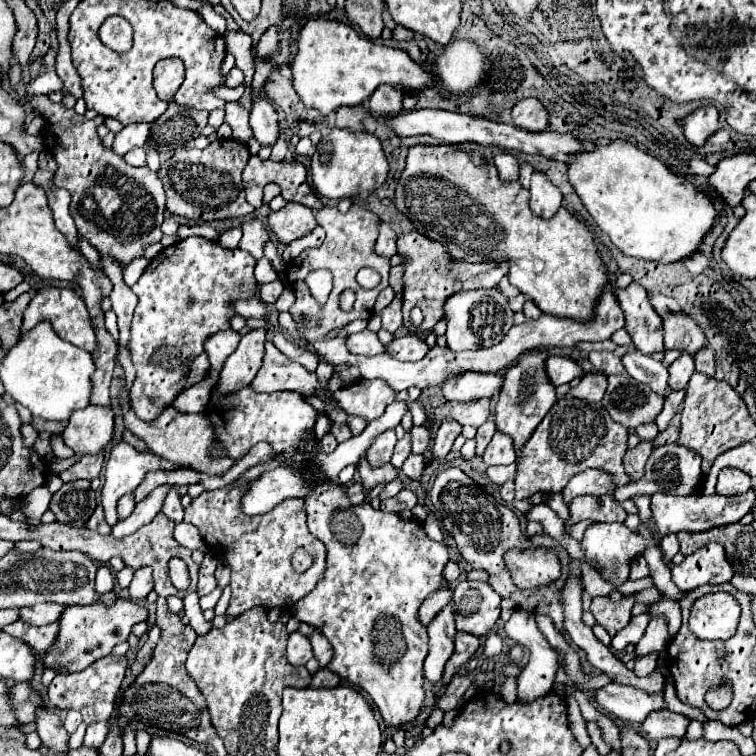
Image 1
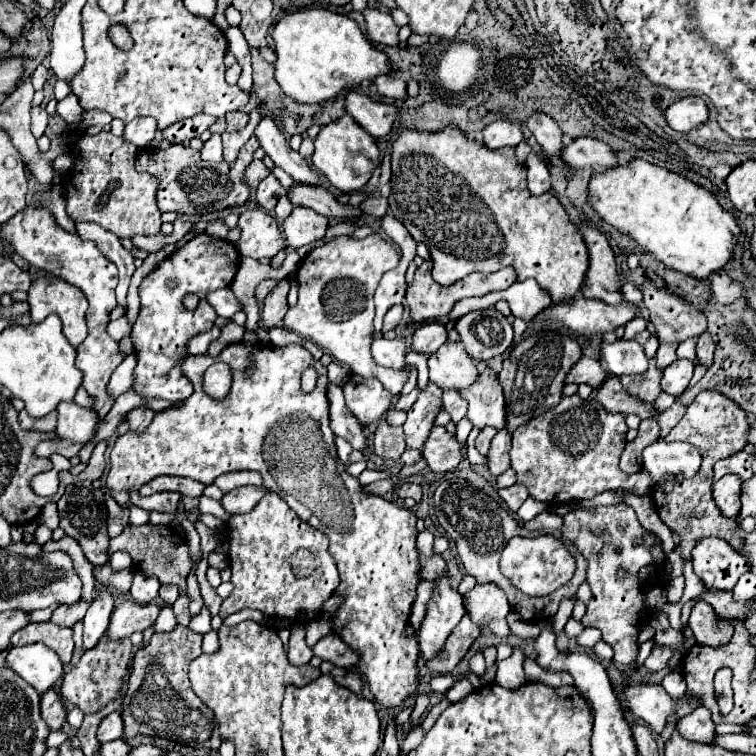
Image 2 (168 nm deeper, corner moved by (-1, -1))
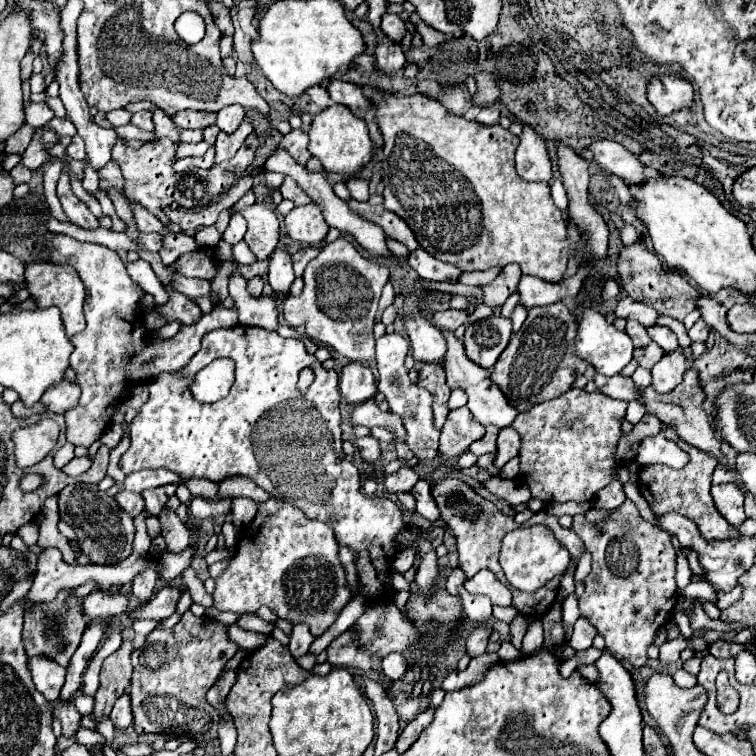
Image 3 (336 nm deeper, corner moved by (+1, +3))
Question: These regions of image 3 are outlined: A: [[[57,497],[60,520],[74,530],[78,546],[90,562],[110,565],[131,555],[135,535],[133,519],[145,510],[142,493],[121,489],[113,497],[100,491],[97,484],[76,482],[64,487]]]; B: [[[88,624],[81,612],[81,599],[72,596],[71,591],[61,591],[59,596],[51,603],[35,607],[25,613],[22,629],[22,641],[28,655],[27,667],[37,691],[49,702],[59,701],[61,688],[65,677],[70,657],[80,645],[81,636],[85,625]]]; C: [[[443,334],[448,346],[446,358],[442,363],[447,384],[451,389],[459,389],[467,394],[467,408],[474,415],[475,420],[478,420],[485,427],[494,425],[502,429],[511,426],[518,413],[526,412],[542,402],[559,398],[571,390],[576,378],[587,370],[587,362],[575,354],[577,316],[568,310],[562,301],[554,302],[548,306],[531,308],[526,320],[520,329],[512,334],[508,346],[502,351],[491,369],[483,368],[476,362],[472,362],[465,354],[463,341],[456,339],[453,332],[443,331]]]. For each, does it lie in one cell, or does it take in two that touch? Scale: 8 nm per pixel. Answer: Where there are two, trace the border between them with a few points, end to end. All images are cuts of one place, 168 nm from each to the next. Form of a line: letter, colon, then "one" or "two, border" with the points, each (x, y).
A: two, border (115, 497), (117, 505), (132, 519)
B: two, border (28, 656), (35, 654), (48, 655), (64, 667)
C: two, border (491, 369), (490, 378), (503, 393), (507, 401), (519, 412)

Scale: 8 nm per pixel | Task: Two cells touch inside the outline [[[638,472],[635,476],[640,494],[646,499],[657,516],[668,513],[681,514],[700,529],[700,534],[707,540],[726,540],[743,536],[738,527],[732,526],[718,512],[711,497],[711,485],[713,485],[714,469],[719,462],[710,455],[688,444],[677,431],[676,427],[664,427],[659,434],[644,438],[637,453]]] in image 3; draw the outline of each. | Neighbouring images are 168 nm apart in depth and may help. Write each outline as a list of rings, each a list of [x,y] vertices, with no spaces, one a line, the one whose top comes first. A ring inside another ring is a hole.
[[[664,427],[662,431],[668,440],[676,442],[686,452],[690,460],[687,466],[678,470],[670,469],[670,467],[665,465],[641,465],[639,467],[635,476],[640,476],[640,479],[637,478],[636,482],[640,489],[640,494],[646,499],[652,512],[657,516],[667,515],[668,513],[685,516],[696,523],[700,529],[700,534],[707,540],[726,540],[743,536],[739,532],[738,527],[732,526],[718,512],[711,497],[714,469],[719,466],[716,457],[710,455],[709,452],[703,452],[703,450],[695,448],[692,446],[692,443],[688,444],[679,435],[676,427]]]
[[[663,431],[655,436],[644,438],[637,453],[637,464],[665,465],[670,469],[682,469],[690,460],[686,452],[672,440],[664,436]]]

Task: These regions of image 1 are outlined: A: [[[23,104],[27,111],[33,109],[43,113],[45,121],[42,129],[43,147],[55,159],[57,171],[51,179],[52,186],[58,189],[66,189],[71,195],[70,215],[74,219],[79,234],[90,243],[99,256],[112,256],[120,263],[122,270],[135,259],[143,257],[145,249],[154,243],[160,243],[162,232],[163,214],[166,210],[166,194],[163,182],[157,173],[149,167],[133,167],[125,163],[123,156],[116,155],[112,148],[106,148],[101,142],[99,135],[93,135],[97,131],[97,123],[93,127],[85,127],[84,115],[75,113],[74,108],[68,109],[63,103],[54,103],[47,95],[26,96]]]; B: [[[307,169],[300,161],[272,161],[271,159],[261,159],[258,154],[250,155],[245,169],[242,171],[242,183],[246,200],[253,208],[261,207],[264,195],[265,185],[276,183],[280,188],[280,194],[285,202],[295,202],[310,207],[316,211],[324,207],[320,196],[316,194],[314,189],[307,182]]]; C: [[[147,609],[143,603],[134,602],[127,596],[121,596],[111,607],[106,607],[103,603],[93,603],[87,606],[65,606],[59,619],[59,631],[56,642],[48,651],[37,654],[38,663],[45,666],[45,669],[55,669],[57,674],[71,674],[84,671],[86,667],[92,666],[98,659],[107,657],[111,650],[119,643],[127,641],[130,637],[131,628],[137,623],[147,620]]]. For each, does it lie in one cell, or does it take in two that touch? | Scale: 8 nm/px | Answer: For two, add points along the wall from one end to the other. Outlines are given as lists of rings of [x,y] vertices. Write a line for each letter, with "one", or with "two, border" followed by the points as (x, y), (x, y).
A: one
B: one
C: one

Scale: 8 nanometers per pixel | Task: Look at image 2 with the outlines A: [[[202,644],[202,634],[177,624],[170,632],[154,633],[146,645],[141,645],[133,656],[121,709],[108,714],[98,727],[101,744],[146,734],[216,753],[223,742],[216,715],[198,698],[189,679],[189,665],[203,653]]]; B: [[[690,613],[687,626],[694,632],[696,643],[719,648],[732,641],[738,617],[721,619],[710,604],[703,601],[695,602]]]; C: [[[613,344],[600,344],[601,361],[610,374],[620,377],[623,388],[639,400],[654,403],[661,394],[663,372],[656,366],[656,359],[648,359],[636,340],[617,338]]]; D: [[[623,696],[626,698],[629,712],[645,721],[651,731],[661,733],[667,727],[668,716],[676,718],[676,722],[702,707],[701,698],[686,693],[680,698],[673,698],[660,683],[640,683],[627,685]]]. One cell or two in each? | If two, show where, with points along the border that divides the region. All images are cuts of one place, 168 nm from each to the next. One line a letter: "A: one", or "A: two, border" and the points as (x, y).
A: two, border (119, 711), (123, 723), (123, 738)
B: one
C: two, border (649, 359), (645, 371), (636, 374), (625, 374), (620, 377)
D: one

